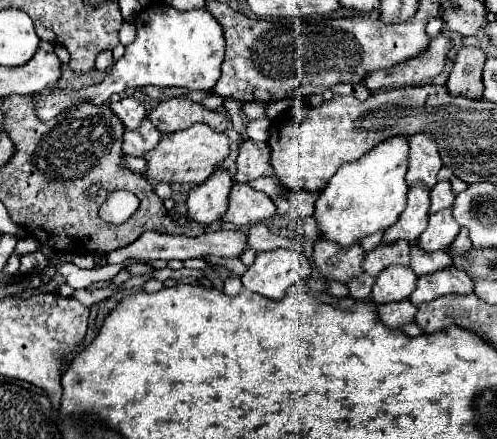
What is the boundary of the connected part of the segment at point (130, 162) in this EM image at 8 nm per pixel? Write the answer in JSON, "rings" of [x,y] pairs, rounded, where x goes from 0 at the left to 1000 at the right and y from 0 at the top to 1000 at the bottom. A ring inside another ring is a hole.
{"rings":[[[252,353],[249,376],[266,390],[278,390],[278,394],[294,394],[294,385],[298,385],[298,371],[286,358],[258,358],[258,353]]]}

